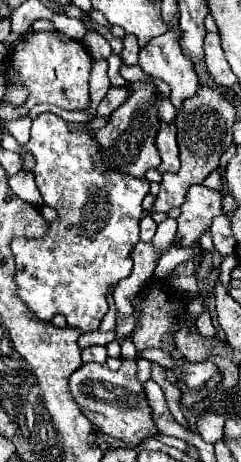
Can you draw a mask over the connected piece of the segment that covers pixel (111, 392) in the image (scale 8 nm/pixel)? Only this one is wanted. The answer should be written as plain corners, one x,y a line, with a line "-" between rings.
123,359
117,371
111,371
109,367
101,367
99,363
85,363
81,369
77,369
71,375
69,385
75,401
81,405
83,413
87,413
87,419
95,423
105,435
121,439
127,445
139,445
145,439
151,439
159,433
143,385
137,379
135,359

